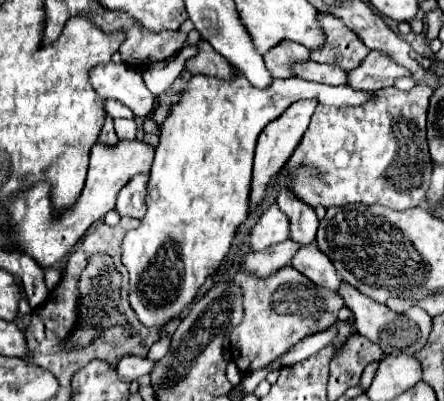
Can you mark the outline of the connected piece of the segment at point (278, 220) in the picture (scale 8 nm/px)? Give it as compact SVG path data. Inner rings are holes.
M271 204L269 210L259 216L257 224L251 228L249 238L251 250L265 250L289 238L289 220L277 204Z

